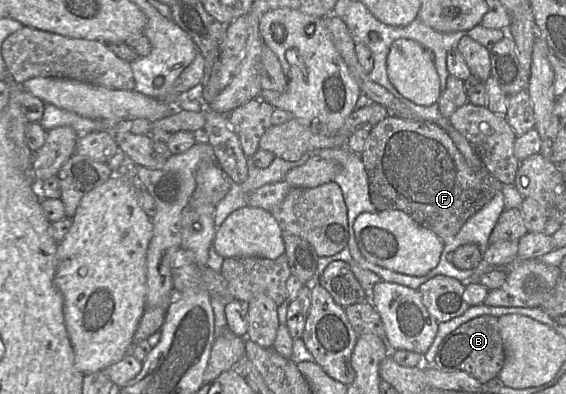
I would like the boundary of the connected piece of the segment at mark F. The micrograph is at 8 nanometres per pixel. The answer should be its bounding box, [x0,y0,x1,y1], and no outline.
[361,116,503,243]

